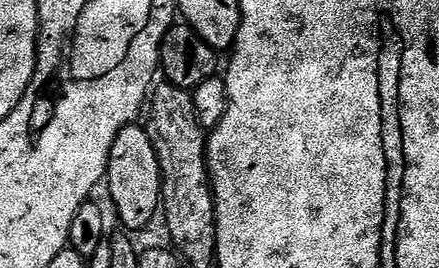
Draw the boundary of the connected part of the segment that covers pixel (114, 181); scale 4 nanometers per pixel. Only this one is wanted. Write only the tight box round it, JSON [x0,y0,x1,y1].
[107,124,163,233]

